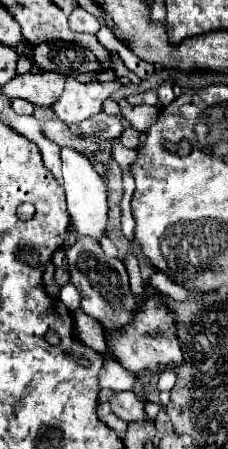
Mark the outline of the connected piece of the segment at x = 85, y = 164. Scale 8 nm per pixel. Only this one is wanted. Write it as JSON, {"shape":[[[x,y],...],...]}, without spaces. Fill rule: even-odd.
{"shape":[[[63,149],[61,151],[63,159],[63,187],[67,191],[67,209],[71,215],[71,221],[75,225],[75,235],[77,239],[81,237],[91,237],[95,243],[99,243],[107,233],[107,187],[103,177],[93,169],[87,157],[81,157],[81,153],[73,153],[73,149]]]}

